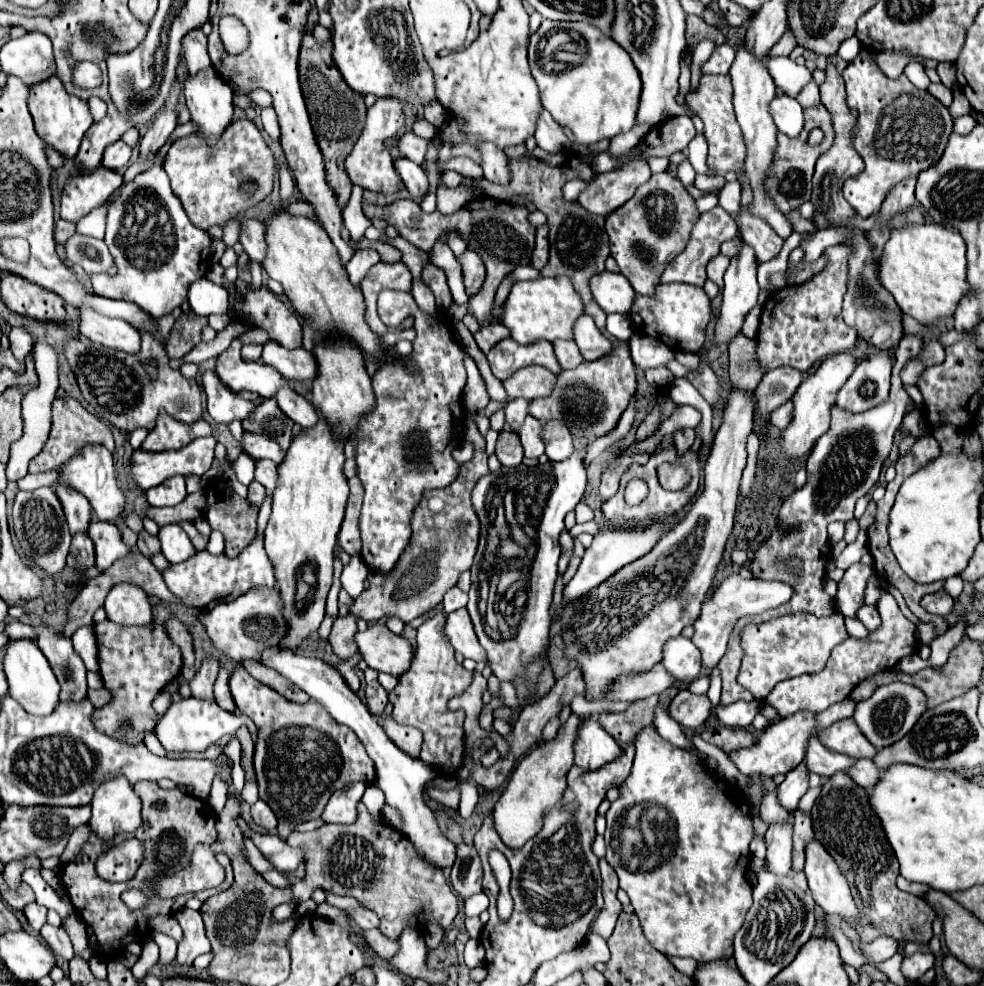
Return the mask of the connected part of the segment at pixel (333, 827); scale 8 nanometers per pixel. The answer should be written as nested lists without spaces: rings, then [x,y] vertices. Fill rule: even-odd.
[[[362,802],[358,804],[356,824],[324,824],[314,832],[294,832],[286,842],[306,848],[306,882],[338,896],[356,898],[378,914],[380,932],[390,940],[398,940],[404,928],[412,926],[422,930],[428,922],[450,928],[458,914],[458,898],[448,886],[442,870],[430,868],[402,832],[388,826],[382,818],[370,818]],[[420,914],[424,914],[424,920],[414,920]]]

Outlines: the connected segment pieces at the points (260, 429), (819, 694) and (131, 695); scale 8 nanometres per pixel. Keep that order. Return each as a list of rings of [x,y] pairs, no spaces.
[[[274,398],[262,400],[262,404],[256,406],[256,412],[252,412],[252,416],[248,416],[248,420],[242,422],[242,426],[246,432],[274,438],[284,450],[292,442],[294,422],[288,416],[284,416]]]
[[[882,592],[882,596],[876,602],[876,608],[882,616],[882,624],[878,626],[878,630],[870,632],[866,638],[848,636],[844,642],[840,642],[832,650],[832,654],[828,658],[828,664],[822,672],[794,676],[794,678],[788,678],[788,680],[776,684],[774,690],[766,696],[764,704],[772,706],[778,712],[778,716],[782,716],[782,718],[790,716],[798,710],[804,710],[804,708],[814,710],[814,712],[824,712],[832,704],[848,698],[852,688],[856,684],[860,684],[862,680],[866,680],[868,676],[872,676],[880,670],[894,668],[900,662],[900,658],[904,658],[908,654],[914,654],[916,648],[918,648],[916,626],[900,612],[900,608],[898,608],[896,600],[892,598],[892,594]]]
[[[154,604],[152,622],[146,626],[122,626],[110,620],[92,624],[98,646],[100,676],[104,688],[112,694],[112,700],[102,708],[96,708],[92,714],[92,724],[96,724],[98,732],[112,738],[122,738],[128,744],[140,744],[146,734],[156,732],[158,714],[152,708],[152,700],[182,670],[180,648],[166,634],[166,620],[172,616],[174,612],[170,606]]]

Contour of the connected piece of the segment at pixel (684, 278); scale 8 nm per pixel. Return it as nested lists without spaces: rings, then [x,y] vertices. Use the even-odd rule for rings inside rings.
[[[720,206],[712,208],[706,214],[700,214],[694,230],[692,230],[692,240],[688,244],[688,248],[674,258],[672,264],[668,264],[668,268],[662,274],[662,282],[688,282],[694,286],[704,286],[706,282],[706,264],[720,252],[720,244],[732,236],[736,236],[738,226],[734,222],[734,218],[722,210]]]

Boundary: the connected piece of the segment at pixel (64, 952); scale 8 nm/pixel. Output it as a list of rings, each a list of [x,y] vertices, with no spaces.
[[[44,924],[42,928],[42,938],[46,940],[46,944],[62,958],[66,960],[72,960],[74,952],[72,952],[72,942],[70,942],[70,936],[66,934],[64,928],[56,928],[56,926],[50,926],[50,924]]]

